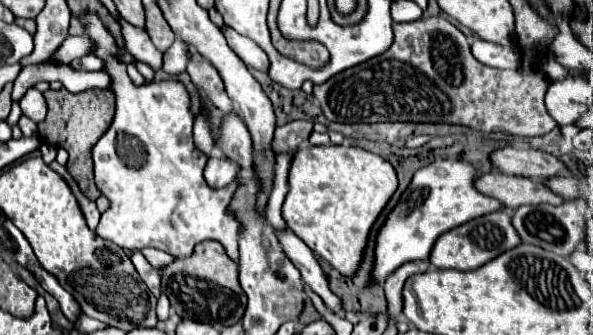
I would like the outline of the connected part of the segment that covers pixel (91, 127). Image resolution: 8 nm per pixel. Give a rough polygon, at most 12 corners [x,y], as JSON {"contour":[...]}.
{"contour":[[47,90],[39,138],[69,152],[67,170],[89,200],[91,148],[115,116],[111,90]]}

